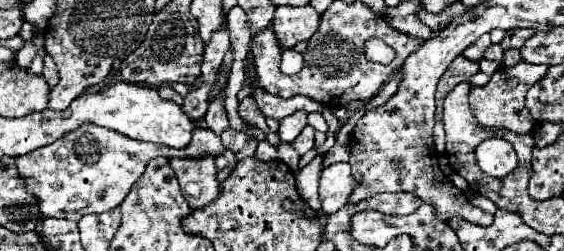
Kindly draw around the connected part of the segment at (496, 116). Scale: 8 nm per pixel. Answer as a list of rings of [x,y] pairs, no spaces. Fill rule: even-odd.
[[[522,60],[512,68],[500,66],[498,72],[490,78],[490,82],[486,86],[472,86],[470,88],[470,108],[472,108],[474,116],[478,118],[478,122],[488,128],[506,128],[516,134],[530,134],[536,122],[532,120],[530,112],[524,106],[524,96],[526,96],[528,88],[546,74],[546,70],[548,68],[544,68],[540,64],[528,64]]]

